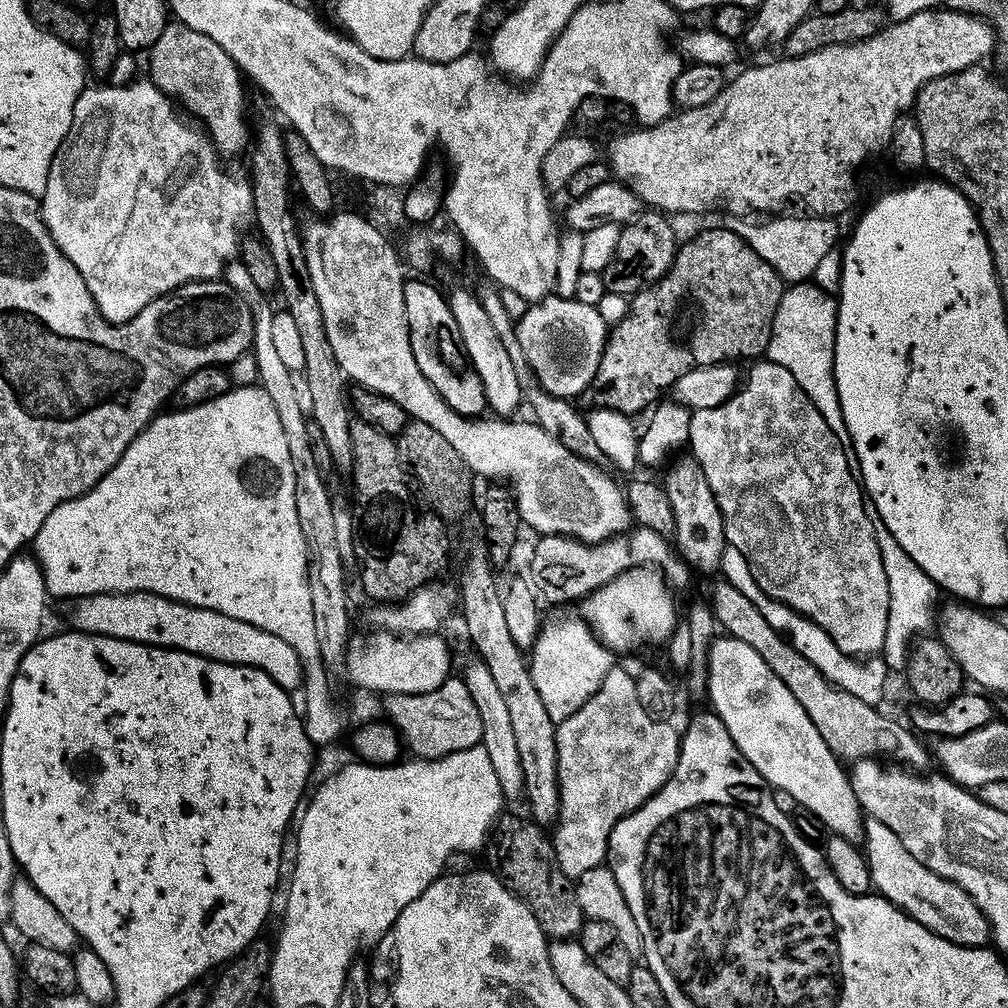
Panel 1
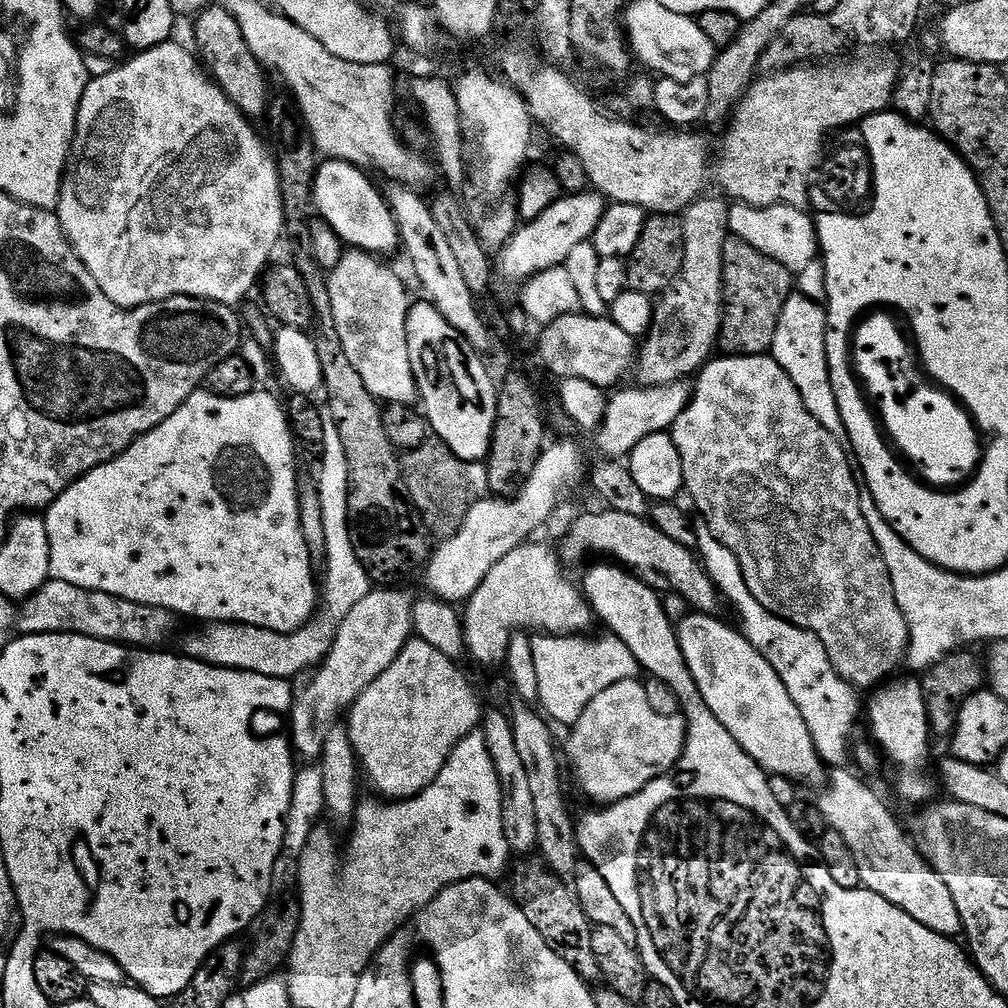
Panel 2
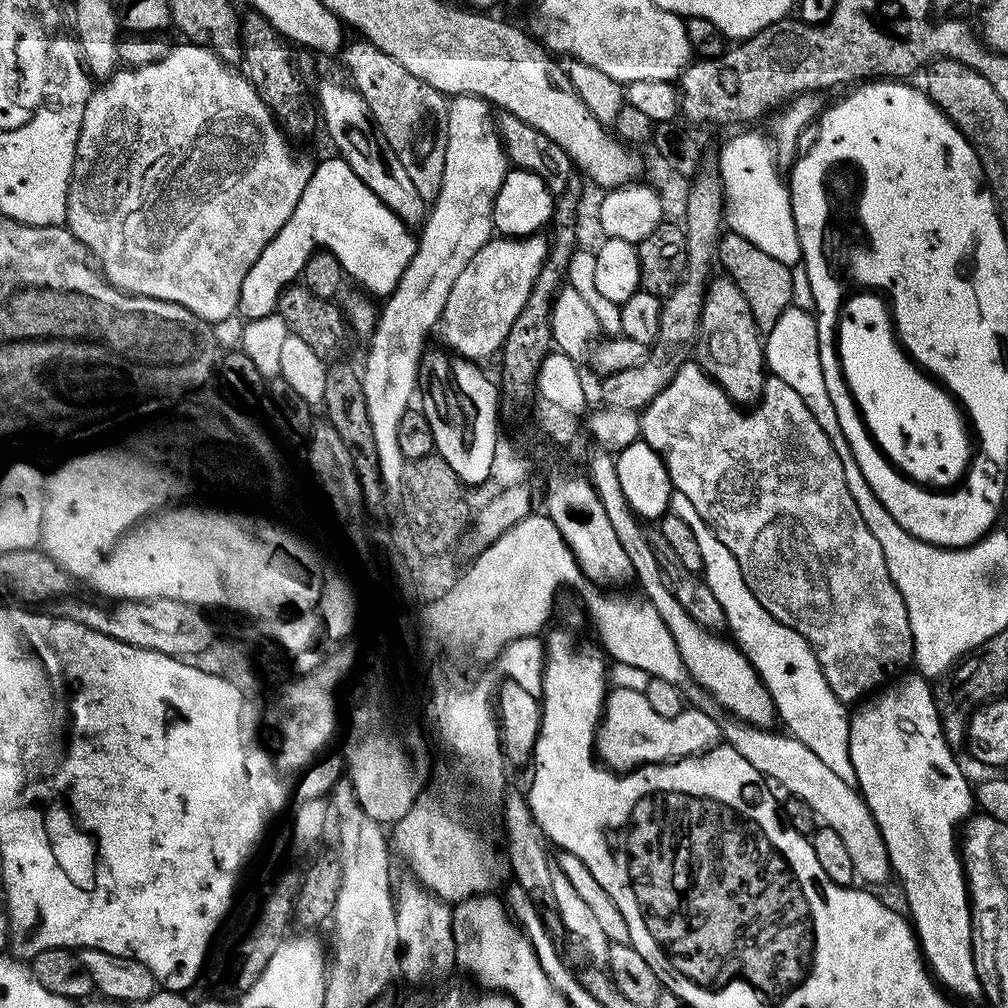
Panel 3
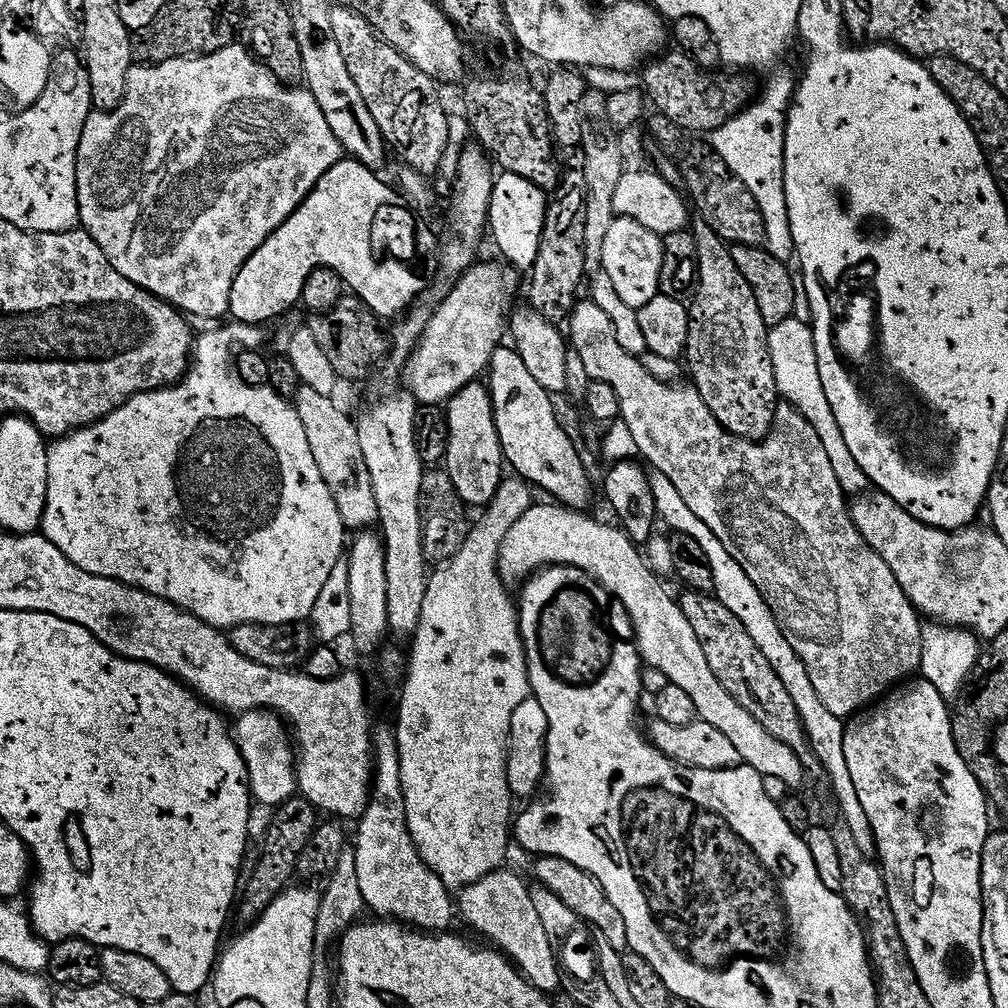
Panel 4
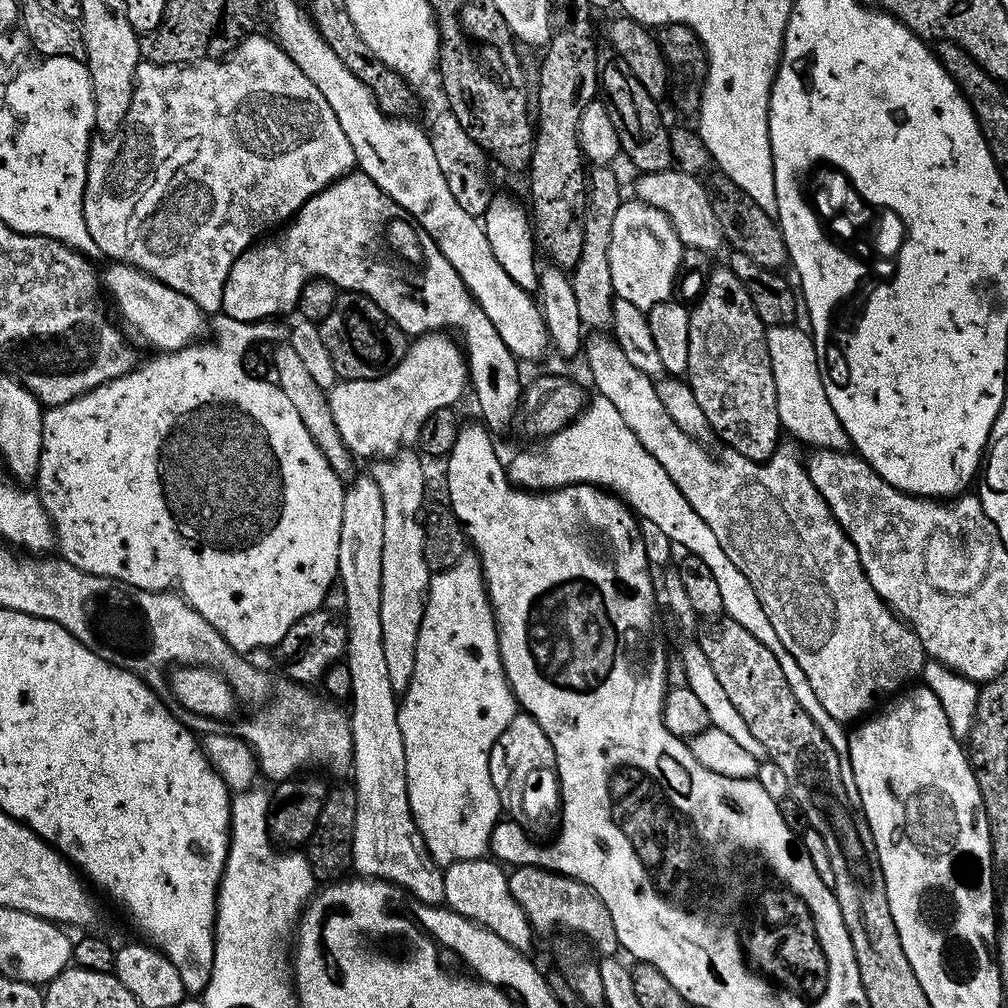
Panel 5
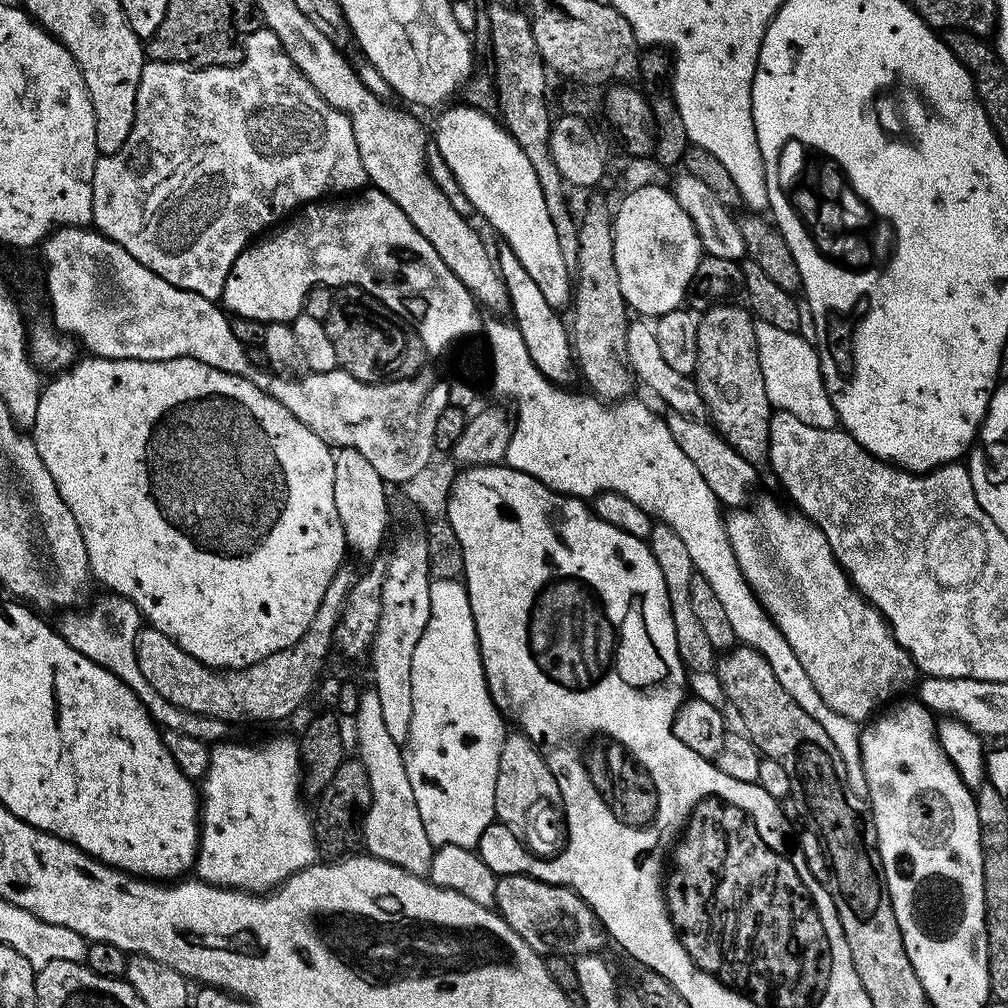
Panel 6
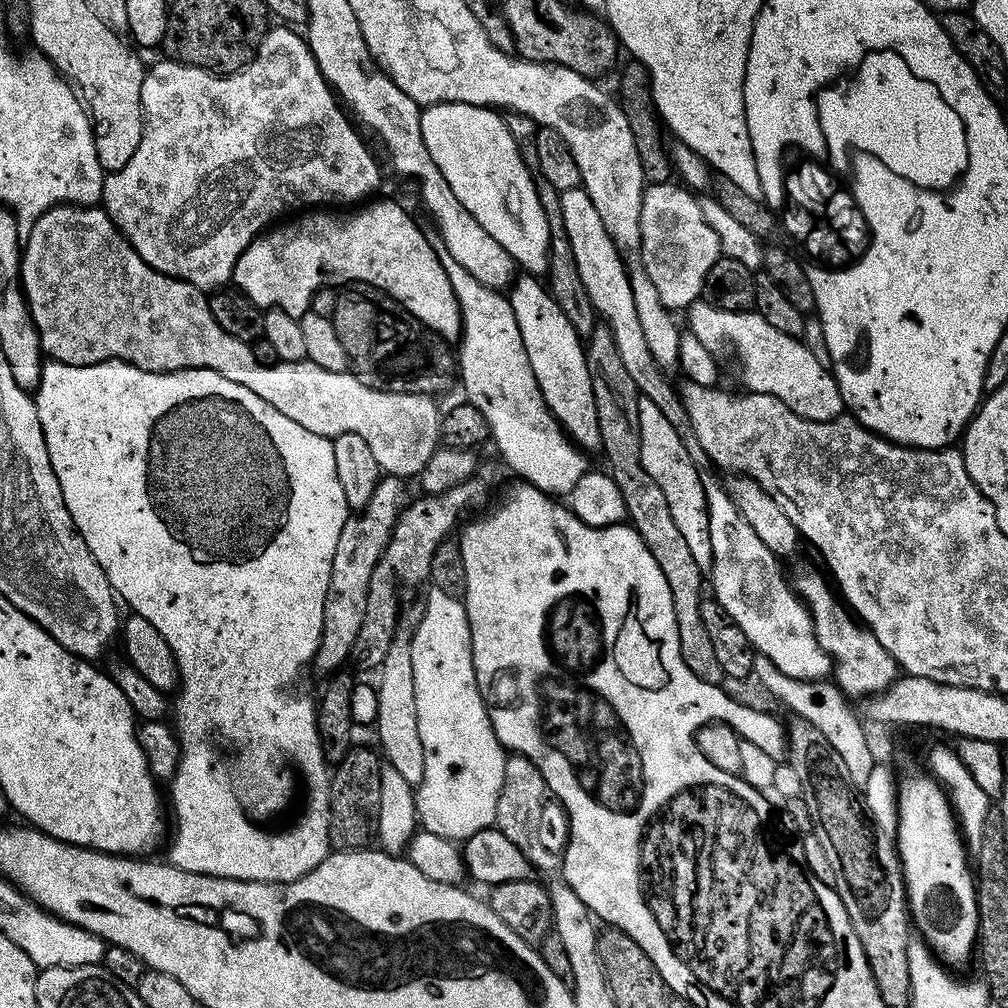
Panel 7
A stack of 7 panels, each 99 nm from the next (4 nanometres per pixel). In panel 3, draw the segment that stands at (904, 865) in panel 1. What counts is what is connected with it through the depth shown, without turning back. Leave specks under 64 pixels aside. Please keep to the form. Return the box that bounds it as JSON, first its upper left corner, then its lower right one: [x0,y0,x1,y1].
[722,718,892,885]

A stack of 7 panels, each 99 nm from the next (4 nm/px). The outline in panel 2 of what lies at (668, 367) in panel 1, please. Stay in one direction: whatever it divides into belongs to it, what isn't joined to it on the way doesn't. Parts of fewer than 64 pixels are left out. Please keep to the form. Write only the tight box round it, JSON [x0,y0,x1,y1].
[719,239,793,356]

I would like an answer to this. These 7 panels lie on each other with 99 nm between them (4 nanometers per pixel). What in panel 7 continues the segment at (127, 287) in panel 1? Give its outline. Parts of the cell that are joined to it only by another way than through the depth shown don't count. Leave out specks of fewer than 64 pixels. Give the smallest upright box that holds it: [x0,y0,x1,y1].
[102,26,380,290]

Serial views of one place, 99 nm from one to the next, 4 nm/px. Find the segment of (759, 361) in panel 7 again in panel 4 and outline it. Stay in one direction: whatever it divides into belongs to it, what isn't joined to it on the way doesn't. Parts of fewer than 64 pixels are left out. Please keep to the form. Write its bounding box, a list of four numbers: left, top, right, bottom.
[768,315,870,494]

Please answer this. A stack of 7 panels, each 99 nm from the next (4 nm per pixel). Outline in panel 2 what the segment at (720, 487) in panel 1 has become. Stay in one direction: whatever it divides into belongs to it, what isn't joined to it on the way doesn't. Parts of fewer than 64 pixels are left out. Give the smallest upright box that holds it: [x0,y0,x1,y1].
[670,352,908,690]

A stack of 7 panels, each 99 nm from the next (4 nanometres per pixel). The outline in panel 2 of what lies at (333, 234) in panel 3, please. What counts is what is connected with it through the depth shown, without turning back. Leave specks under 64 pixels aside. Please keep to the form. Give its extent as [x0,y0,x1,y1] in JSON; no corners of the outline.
[311,159,397,254]

